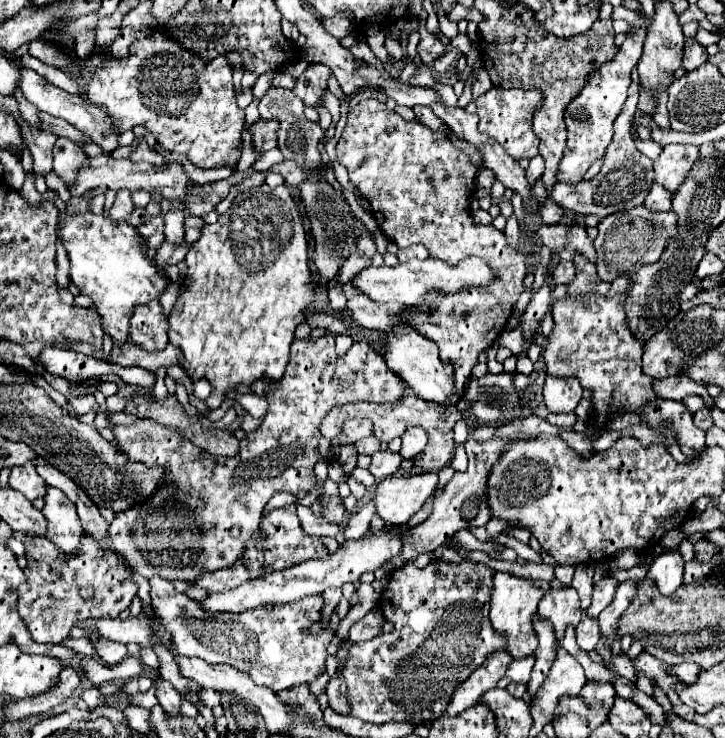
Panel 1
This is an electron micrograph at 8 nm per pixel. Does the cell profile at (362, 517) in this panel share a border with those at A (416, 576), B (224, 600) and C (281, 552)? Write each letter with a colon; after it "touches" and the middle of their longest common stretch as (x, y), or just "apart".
A: apart
B: touches (355, 539)
C: apart

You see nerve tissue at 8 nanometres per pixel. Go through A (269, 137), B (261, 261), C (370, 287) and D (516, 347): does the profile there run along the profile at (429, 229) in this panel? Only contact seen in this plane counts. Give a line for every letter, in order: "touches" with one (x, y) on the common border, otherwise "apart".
A: apart
B: apart
C: touches (462, 288)
D: touches (500, 334)

